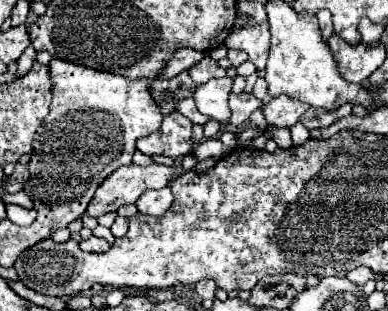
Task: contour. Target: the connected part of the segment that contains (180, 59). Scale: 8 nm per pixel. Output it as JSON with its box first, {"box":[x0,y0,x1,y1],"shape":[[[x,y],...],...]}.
{"box":[160,48,208,78],"shape":[[[182,48],[180,52],[174,54],[174,58],[168,62],[168,66],[160,72],[162,78],[170,78],[170,76],[176,76],[178,72],[182,70],[188,70],[190,66],[198,64],[202,58],[206,58],[208,54],[206,52],[198,52],[198,50],[192,50],[192,48]]]}

